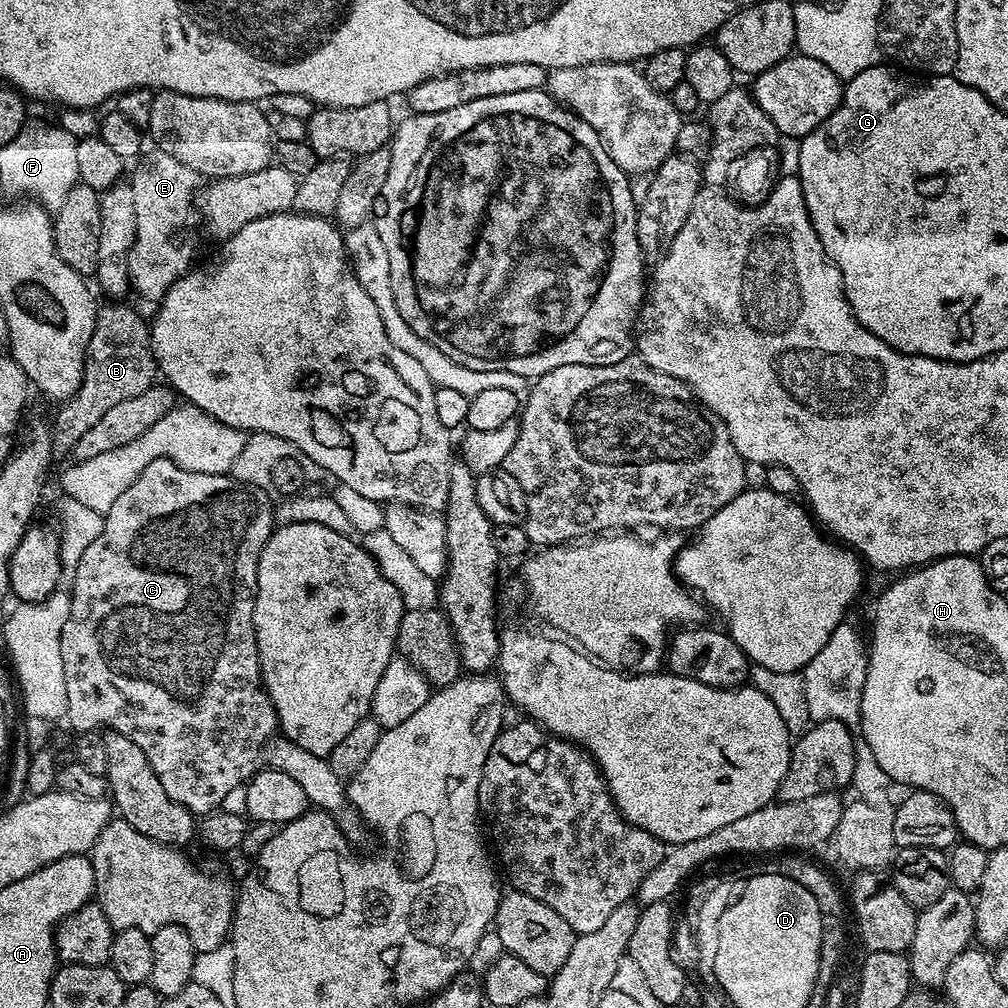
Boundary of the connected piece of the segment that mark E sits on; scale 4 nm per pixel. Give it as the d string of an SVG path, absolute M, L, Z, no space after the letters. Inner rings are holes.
M159 150L153 153L153 156L145 155L135 165L136 173L130 179L136 241L132 243L132 251L127 257L128 274L134 292L144 300L159 302L170 290L172 283L179 280L194 264L191 246L176 241L176 228L184 227L192 212L194 216L194 193L197 191L198 176L185 164L178 162L178 158Z

